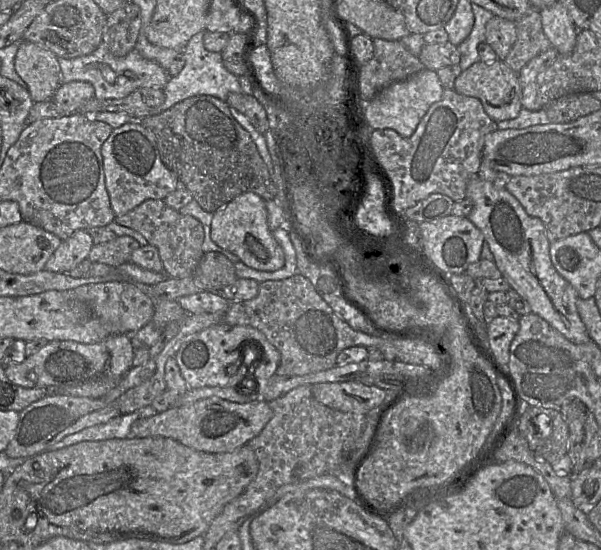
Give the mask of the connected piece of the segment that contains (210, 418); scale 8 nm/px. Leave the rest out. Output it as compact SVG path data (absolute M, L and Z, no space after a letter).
M210 397L187 405L172 407L148 418L139 418L131 425L131 434L136 438L169 437L197 451L228 453L247 445L251 439L259 435L272 416L273 411L266 401L236 403L218 397Z

